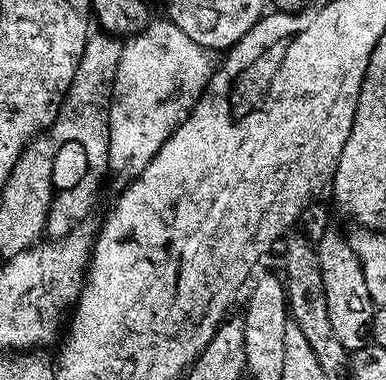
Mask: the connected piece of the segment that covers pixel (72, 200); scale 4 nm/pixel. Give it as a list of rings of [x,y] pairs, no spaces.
[[[94,31],[86,39],[84,53],[80,65],[73,74],[65,97],[59,104],[58,115],[54,118],[53,125],[47,127],[37,137],[30,140],[20,156],[46,155],[55,157],[59,149],[65,148],[69,143],[75,143],[84,149],[88,165],[80,181],[67,184],[59,188],[52,198],[47,215],[45,234],[50,239],[62,239],[71,231],[75,224],[83,222],[96,199],[102,177],[109,174],[108,145],[110,144],[110,111],[113,107],[113,94],[116,73],[123,48],[123,42],[109,32]]]

